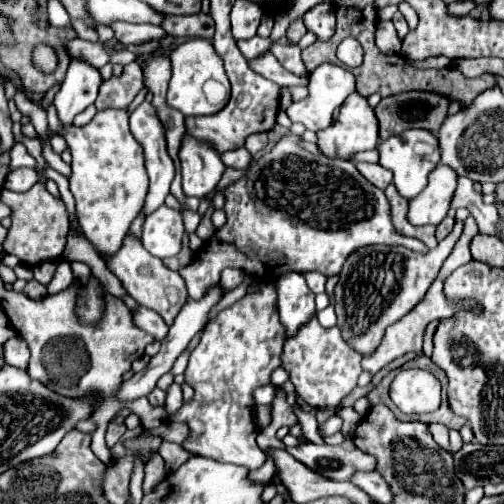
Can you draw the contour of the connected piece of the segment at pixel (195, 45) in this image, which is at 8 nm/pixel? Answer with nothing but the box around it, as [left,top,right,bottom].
[167,38,231,116]

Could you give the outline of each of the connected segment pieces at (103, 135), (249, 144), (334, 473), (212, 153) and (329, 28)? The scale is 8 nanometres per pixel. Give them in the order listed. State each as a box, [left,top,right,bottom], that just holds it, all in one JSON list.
[[61,110,147,256],[245,132,267,154],[287,440,375,480],[179,136,225,198],[303,4,335,40]]

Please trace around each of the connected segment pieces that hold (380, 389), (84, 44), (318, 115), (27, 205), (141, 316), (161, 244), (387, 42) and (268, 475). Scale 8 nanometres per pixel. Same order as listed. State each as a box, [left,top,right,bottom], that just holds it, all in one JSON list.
[[367,368,403,419],[65,38,109,68],[287,64,355,132],[1,182,69,266],[133,306,169,342],[141,204,183,258],[377,24,401,54],[255,456,275,484]]

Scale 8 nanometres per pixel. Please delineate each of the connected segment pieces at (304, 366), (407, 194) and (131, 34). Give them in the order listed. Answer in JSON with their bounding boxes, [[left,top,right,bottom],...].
[[281,314,361,408],[377,128,441,200],[111,20,165,44]]

